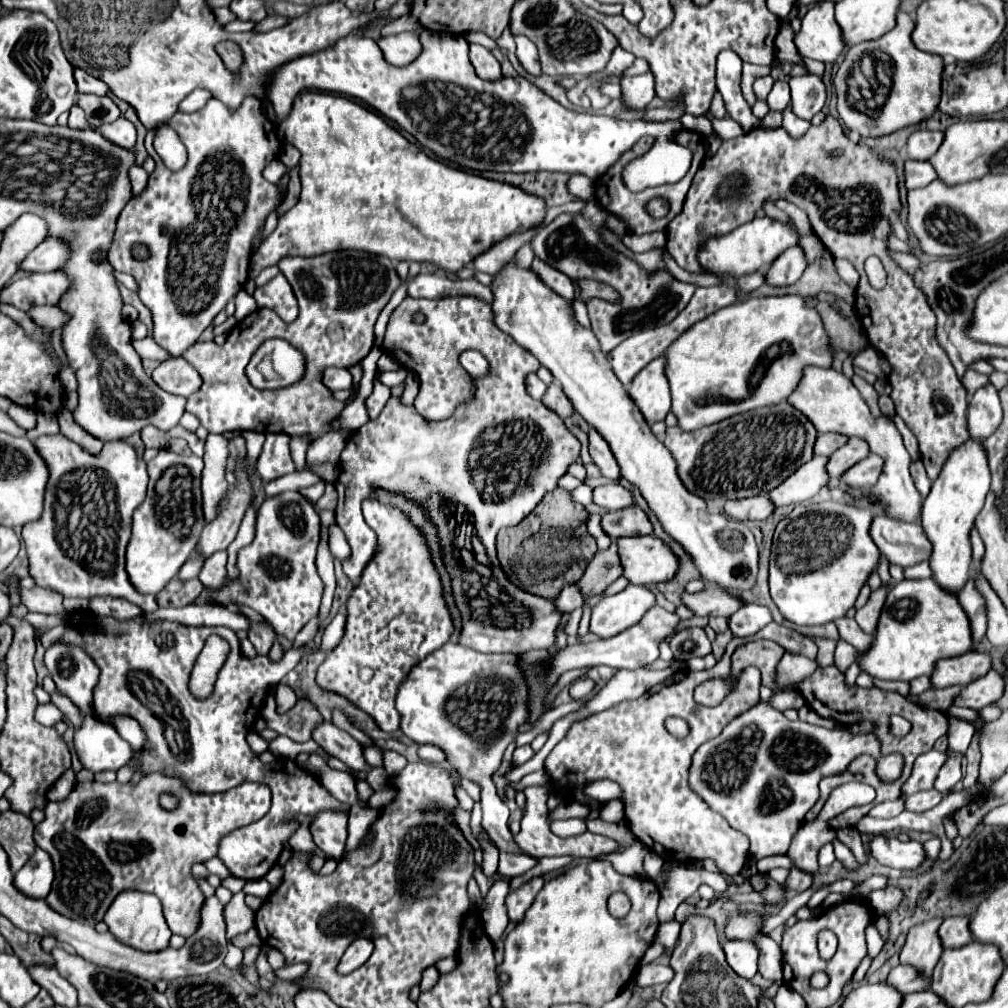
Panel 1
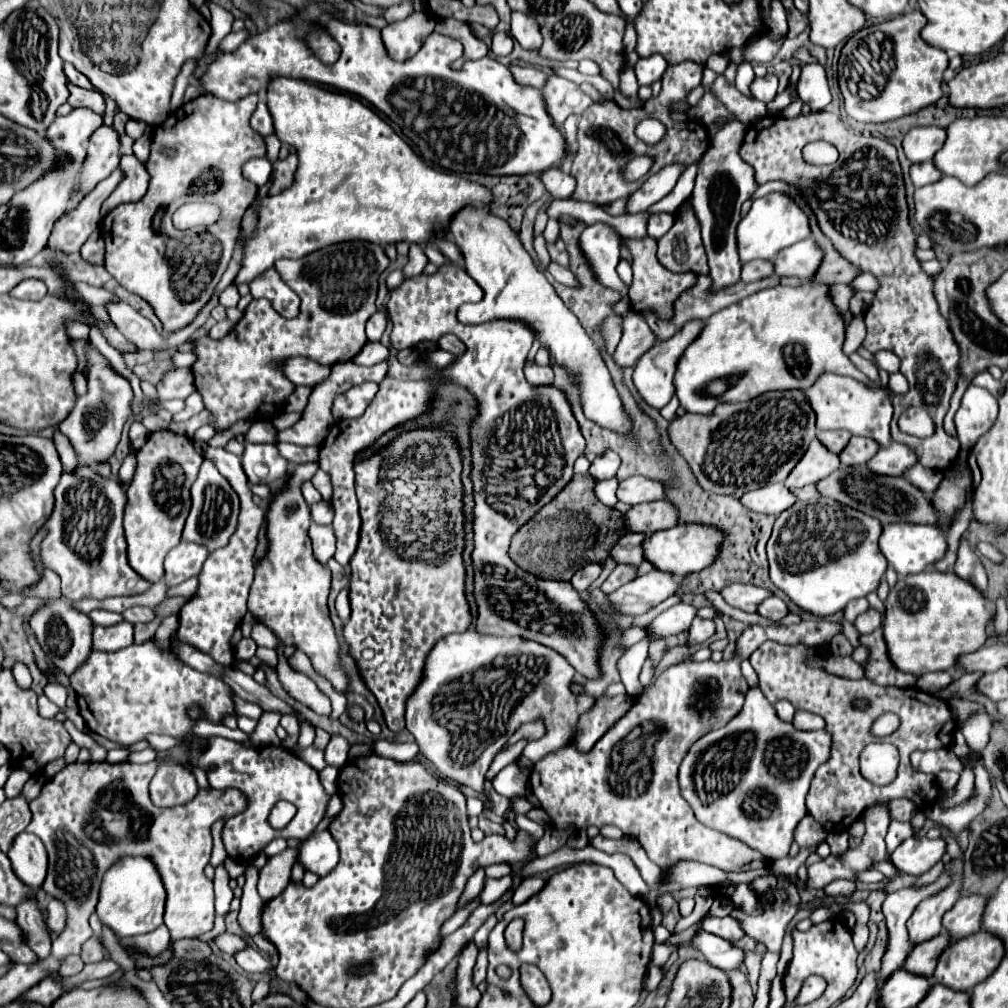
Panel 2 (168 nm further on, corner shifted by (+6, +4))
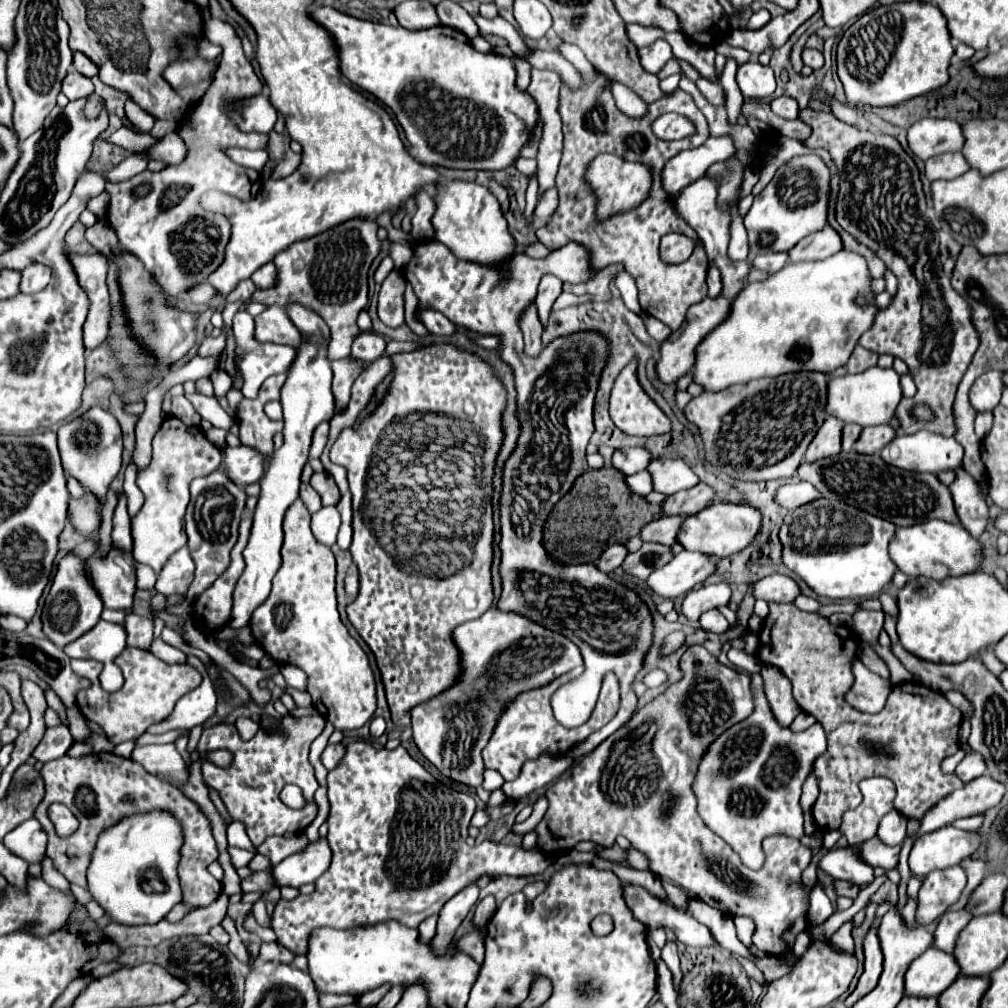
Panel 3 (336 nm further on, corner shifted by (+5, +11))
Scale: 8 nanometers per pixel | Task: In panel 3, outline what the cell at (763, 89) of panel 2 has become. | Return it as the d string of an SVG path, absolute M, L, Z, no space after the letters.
M753 60L737 68L737 84L745 98L769 98L775 92L773 70Z

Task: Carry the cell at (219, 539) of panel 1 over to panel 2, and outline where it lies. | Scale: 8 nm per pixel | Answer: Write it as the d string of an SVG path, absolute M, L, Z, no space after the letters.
M180 541L178 547L174 547L164 561L164 581L168 587L174 587L202 571L202 565L208 557L208 547L202 547L200 543L192 541Z

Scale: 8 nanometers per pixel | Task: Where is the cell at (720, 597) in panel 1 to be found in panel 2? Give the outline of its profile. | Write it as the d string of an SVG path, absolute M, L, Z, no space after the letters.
M732 583L732 585L726 585L720 595L724 597L724 601L730 605L730 607L738 607L746 613L754 613L758 603L764 601L770 591L762 589L762 587L756 587L756 585L742 585L742 583Z

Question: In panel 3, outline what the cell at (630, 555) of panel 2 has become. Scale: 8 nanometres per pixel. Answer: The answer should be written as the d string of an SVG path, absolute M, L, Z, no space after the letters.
M663 516L661 520L655 520L653 524L647 524L641 532L643 540L657 540L659 544L675 544L677 542L677 534L681 530L683 524L683 516Z

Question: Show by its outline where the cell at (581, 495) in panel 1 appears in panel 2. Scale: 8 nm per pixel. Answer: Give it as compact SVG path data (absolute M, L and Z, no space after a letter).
M602 479L602 481L596 481L594 485L594 493L596 497L604 503L604 505L614 505L618 499L616 499L616 487L618 487L618 481L616 479Z

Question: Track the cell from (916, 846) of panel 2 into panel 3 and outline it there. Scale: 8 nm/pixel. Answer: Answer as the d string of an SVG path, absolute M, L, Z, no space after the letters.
M941 828L929 836L921 836L913 844L909 854L911 872L917 876L927 876L933 870L943 870L949 866L961 864L965 858L971 858L983 840L977 832L967 832L959 828Z

